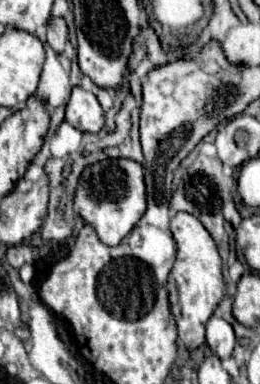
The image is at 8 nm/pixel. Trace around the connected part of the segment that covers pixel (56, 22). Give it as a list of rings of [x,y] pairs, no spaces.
[[[49,17],[47,21],[47,43],[57,51],[63,53],[67,41],[67,25],[61,17]]]

